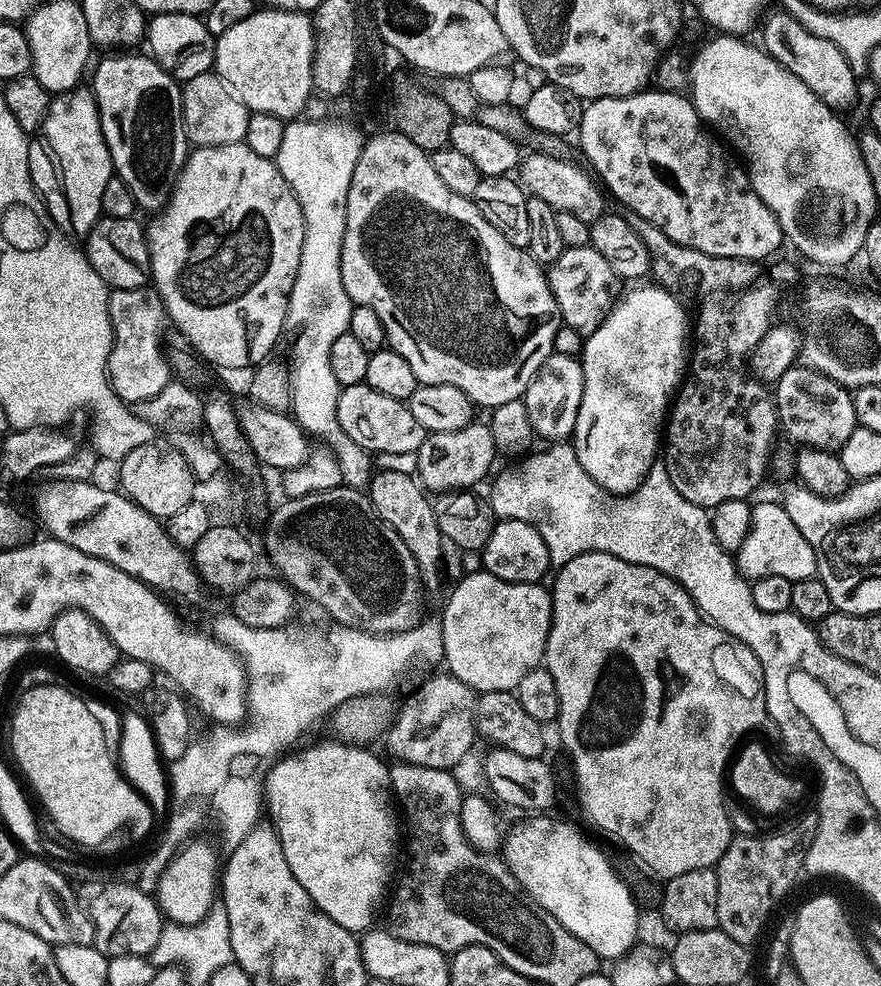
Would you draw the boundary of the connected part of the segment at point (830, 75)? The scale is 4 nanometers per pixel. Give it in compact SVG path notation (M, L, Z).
M777 12L764 28L763 49L775 58L784 68L790 70L795 77L805 82L819 98L835 112L851 106L856 100L856 76L848 59L828 39L812 35L804 26L794 21L785 12Z

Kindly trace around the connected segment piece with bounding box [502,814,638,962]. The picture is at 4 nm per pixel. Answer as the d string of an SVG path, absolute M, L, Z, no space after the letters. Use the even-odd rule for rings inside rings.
M536 814L528 819L532 820L524 820L521 824L514 825L509 832L507 829L502 840L504 863L512 871L524 893L538 906L554 914L554 918L558 918L558 922L562 922L562 926L566 926L570 934L586 942L586 946L590 946L590 950L597 952L605 961L620 960L637 943L638 909L630 890L610 866L607 855L603 851L599 852L574 825L567 824L564 820L551 820L548 814Z

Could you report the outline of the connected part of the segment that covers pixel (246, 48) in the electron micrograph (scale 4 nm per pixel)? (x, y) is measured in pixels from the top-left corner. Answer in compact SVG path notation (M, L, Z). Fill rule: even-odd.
M265 7L264 12L254 10L250 18L230 26L222 35L216 37L216 63L214 71L224 79L234 95L243 102L249 113L265 112L274 114L279 120L291 122L301 115L308 95L314 92L312 83L312 21L303 12L286 12L279 8Z

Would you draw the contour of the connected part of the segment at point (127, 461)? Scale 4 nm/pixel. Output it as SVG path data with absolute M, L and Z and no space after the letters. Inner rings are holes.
M149 442L130 450L124 460L119 461L120 484L123 495L146 510L151 516L167 518L178 514L197 495L198 481L192 471L187 455L163 448L160 444ZM124 487L124 488L123 488Z

